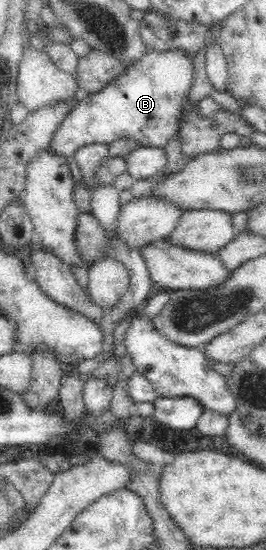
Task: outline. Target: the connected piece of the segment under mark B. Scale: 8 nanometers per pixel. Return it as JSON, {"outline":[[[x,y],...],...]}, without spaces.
{"outline":[[[178,49],[150,51],[146,56],[136,60],[132,66],[126,67],[126,70],[116,80],[112,80],[100,92],[82,95],[77,106],[54,132],[54,136],[52,136],[52,140],[46,149],[50,149],[52,153],[72,158],[74,152],[81,146],[110,144],[118,139],[132,139],[140,145],[164,148],[168,141],[177,134],[183,114],[183,105],[191,90],[193,70],[194,60],[192,57],[188,57],[184,51]]]}

